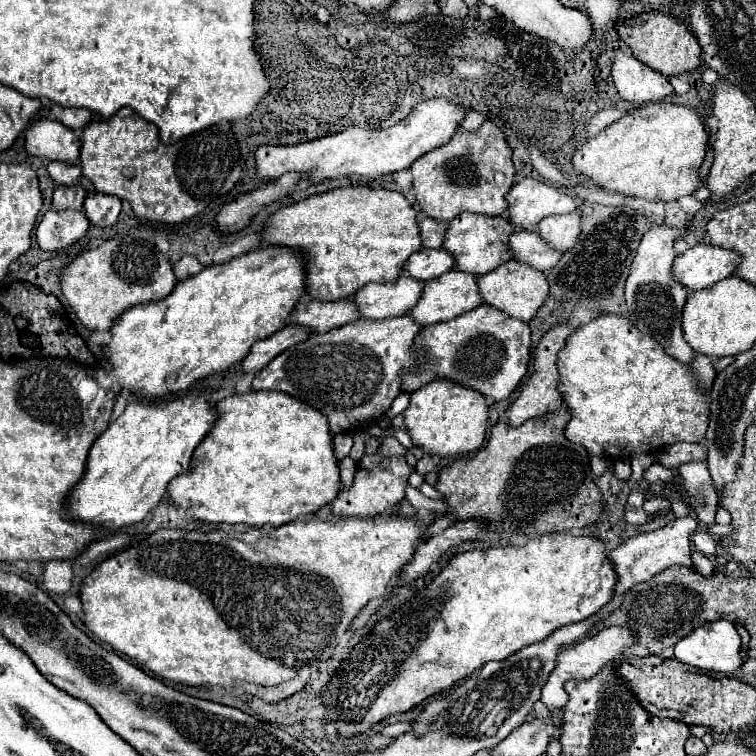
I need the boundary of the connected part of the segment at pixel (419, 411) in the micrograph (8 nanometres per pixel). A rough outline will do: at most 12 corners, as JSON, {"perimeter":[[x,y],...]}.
{"perimeter":[[449,379],[411,393],[405,427],[429,455],[487,435],[485,395]]}

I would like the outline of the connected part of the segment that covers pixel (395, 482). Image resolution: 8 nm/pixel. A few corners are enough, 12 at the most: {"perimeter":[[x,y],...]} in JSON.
{"perimeter":[[365,455],[333,515],[371,517],[405,499],[405,455]]}

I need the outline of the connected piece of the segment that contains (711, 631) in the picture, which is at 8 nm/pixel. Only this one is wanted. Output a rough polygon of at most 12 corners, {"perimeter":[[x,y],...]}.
{"perimeter":[[719,619],[675,645],[675,659],[703,671],[735,673],[741,637]]}

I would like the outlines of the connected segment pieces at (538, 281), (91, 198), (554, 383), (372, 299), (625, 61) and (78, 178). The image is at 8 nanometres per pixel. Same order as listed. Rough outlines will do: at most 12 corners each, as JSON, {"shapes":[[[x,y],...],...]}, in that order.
{"shapes":[[[515,259],[479,277],[483,301],[531,321],[547,275]],[[87,195],[83,211],[91,225],[113,227],[121,199]],[[551,327],[511,403],[513,427],[561,409],[557,355],[575,327]],[[401,275],[355,293],[365,319],[403,317],[425,283]],[[621,43],[611,75],[621,99],[655,103],[669,79]],[[53,161],[51,179],[59,185],[83,185],[95,193],[83,177],[81,167]]]}

